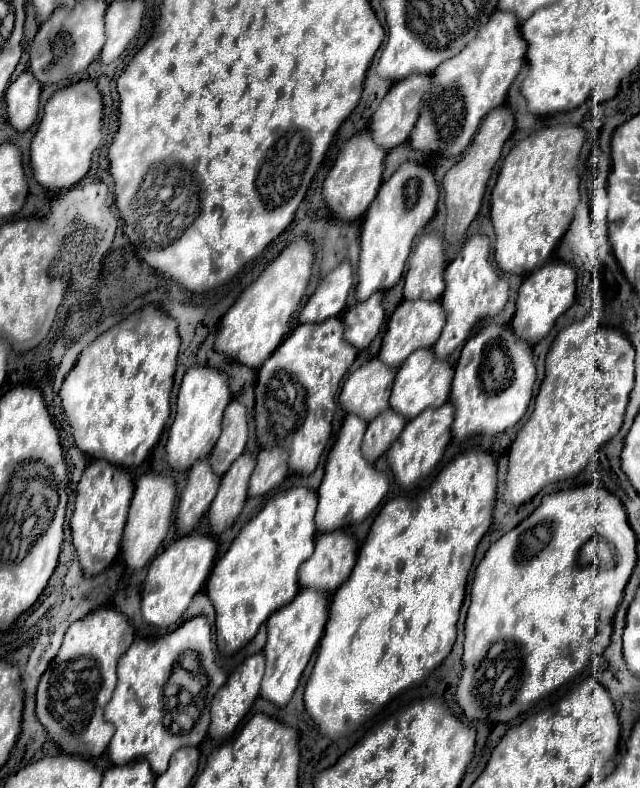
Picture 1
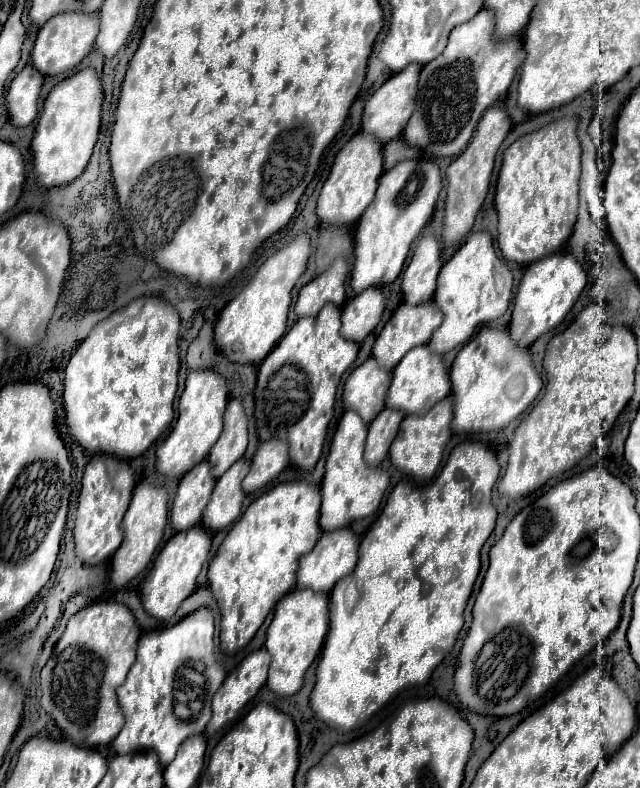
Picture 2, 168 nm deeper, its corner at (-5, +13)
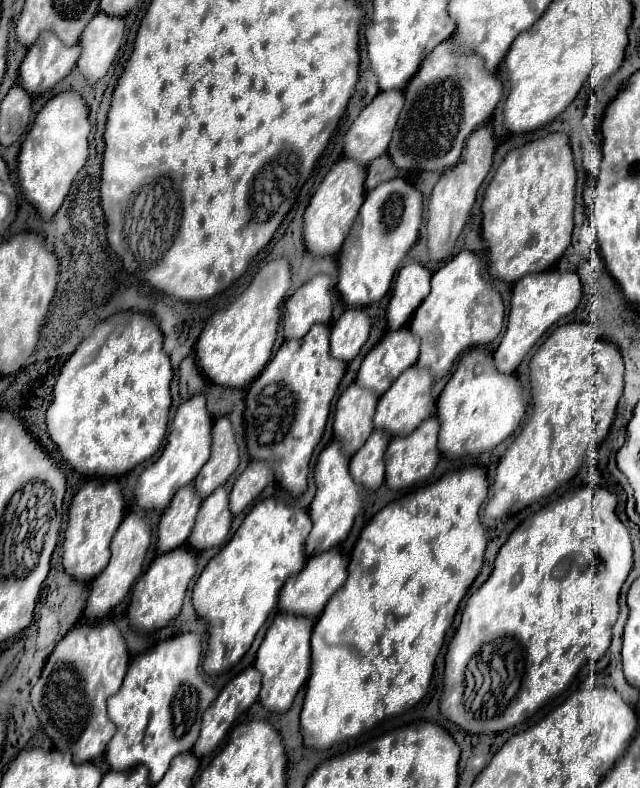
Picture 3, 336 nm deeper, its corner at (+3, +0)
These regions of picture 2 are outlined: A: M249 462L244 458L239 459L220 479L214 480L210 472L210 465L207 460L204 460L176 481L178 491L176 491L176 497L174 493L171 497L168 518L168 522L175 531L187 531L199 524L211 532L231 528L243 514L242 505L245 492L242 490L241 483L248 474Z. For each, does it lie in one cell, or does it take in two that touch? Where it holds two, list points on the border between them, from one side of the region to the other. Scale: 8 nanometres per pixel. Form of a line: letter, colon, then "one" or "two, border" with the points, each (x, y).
A: two, border (216, 480), (209, 500), (201, 512), (201, 523)

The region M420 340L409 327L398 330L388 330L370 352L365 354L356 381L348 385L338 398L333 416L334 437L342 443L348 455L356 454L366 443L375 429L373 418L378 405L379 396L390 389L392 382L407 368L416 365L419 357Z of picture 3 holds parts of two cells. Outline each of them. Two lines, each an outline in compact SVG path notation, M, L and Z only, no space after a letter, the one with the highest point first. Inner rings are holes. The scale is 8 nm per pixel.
M409 327L388 330L383 335L383 338L370 349L370 352L365 354L360 369L358 369L355 382L364 389L374 391L378 397L384 395L384 392L390 389L392 382L404 370L416 365L417 358L419 357L419 348L420 340L411 332Z
M357 382L348 385L338 398L333 416L334 437L348 455L356 454L375 429L373 418L379 397Z

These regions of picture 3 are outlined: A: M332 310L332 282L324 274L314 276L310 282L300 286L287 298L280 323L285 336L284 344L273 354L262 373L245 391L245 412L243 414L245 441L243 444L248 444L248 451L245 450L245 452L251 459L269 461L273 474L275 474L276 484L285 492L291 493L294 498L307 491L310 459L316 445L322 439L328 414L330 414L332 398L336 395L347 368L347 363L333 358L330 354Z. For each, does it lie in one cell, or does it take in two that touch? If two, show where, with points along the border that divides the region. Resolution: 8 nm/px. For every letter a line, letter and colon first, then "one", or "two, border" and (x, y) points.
A: two, border (330, 324), (316, 323), (302, 337), (285, 339)

